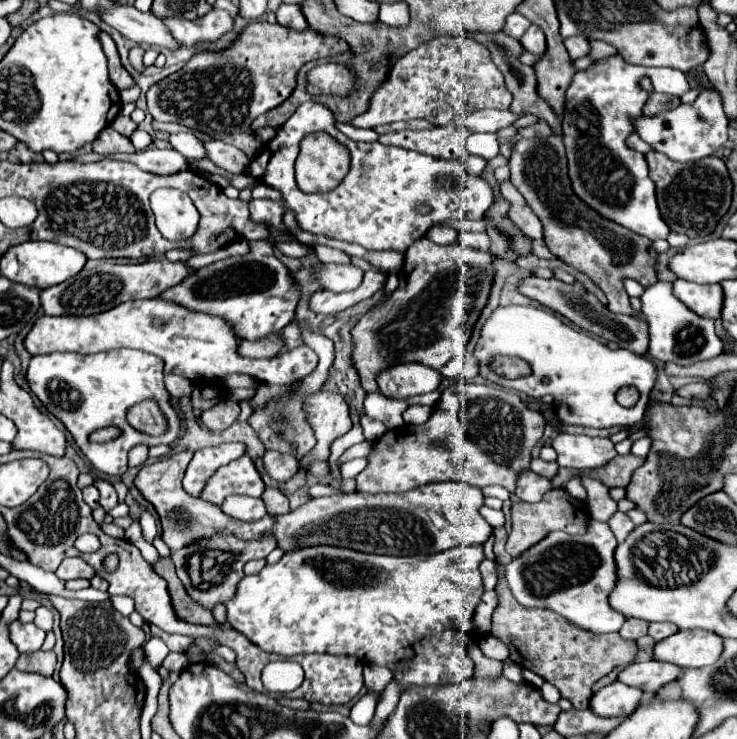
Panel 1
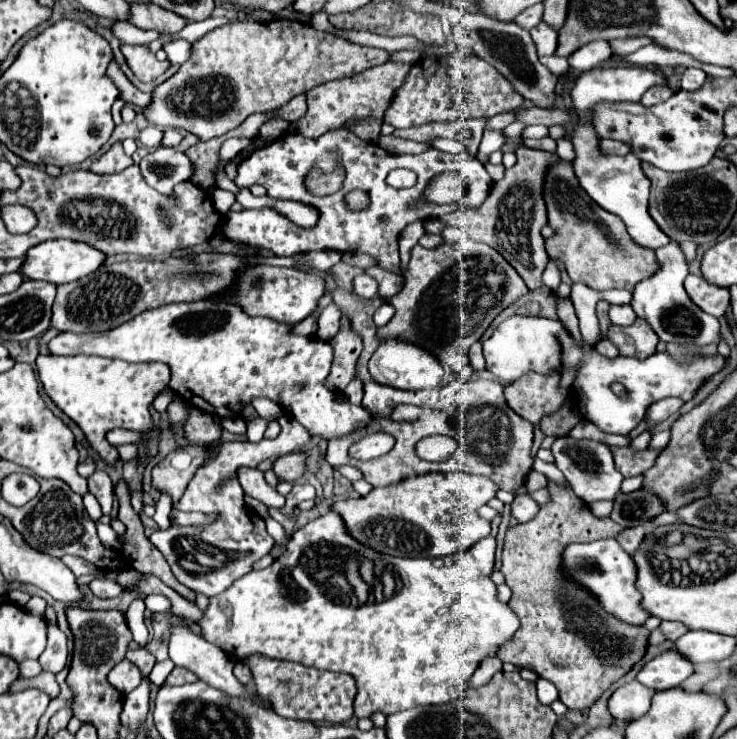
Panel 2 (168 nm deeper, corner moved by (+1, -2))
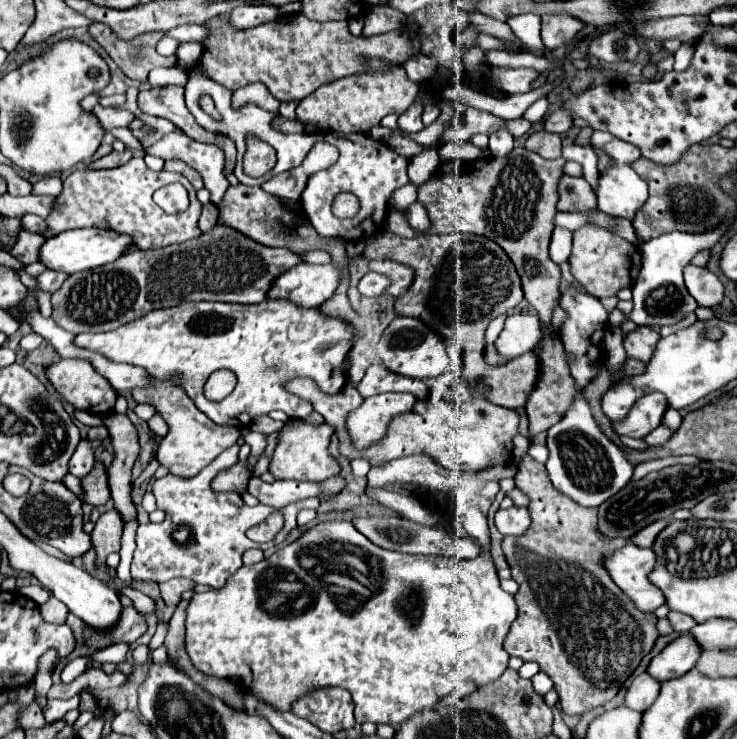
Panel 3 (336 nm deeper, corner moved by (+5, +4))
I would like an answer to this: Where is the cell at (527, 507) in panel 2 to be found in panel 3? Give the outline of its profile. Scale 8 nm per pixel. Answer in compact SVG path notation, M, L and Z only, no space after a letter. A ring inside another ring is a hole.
M510 507L506 511L496 513L494 525L504 537L520 537L530 527L530 513L526 507Z

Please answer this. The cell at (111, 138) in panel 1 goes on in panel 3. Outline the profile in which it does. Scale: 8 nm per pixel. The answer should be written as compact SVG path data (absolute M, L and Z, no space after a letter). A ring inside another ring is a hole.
M126 149L124 153L112 151L110 155L106 155L106 157L98 159L98 161L92 161L92 163L88 165L88 169L114 169L114 167L120 167L120 165L128 163L130 159L132 159L132 151L130 151L130 149Z

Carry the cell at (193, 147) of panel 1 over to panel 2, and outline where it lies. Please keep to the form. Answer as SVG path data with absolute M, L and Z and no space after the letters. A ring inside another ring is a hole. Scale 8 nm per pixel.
M150 125L150 127L146 127L146 129L140 131L140 141L146 147L160 147L162 145L162 137L164 137L164 133L156 125Z

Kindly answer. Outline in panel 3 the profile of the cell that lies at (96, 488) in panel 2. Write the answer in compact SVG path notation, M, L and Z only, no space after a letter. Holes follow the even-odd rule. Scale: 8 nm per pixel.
M82 439L68 463L68 471L76 477L84 477L90 473L92 465L94 465L94 451L100 447L100 441L90 441L90 439Z

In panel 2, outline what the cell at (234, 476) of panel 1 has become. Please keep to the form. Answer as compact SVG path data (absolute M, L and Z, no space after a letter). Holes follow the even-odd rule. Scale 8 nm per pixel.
M240 467L238 469L238 479L240 479L240 485L242 485L246 495L266 503L268 507L282 507L284 505L284 497L266 483L264 473L260 469Z

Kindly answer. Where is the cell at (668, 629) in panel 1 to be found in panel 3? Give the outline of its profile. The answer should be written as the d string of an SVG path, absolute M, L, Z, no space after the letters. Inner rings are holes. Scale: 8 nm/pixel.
M670 611L668 619L670 619L674 631L678 631L678 633L688 633L696 625L696 621L690 615L684 615L684 613L678 613L678 611Z

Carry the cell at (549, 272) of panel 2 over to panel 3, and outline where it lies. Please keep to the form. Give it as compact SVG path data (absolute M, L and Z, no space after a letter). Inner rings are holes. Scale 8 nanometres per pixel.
M554 227L550 241L550 257L554 263L566 263L572 249L572 231L564 227Z

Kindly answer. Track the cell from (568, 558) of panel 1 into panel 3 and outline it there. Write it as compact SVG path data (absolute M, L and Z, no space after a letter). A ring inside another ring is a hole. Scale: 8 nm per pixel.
M628 543L608 557L604 565L614 583L636 603L640 611L656 611L666 603L664 593L648 579L652 567L656 565L656 553L652 549Z

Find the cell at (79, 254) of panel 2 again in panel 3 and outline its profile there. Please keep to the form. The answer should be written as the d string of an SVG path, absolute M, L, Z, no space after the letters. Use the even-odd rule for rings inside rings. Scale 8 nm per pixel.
M98 227L94 229L72 229L72 231L62 231L48 239L44 247L40 249L40 259L46 263L48 269L54 271L64 271L68 275L76 271L86 271L94 269L106 263L116 261L120 255L124 255L132 247L132 241L128 235L120 235L116 231L100 231Z

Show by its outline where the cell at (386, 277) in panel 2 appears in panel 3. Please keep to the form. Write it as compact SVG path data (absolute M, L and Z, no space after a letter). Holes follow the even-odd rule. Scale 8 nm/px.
M390 259L370 261L370 269L376 273L384 273L392 279L388 293L394 297L404 295L404 291L408 291L408 287L412 285L412 279L414 279L414 271L408 265L398 263L398 261L390 261Z

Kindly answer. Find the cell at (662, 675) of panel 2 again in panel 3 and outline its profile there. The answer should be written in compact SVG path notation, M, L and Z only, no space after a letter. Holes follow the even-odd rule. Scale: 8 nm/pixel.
M688 633L674 639L672 643L668 643L664 647L662 653L658 653L652 659L648 673L658 681L674 679L674 677L688 673L696 665L698 657L702 653L702 649L698 649L698 647L700 645L696 643L696 639L692 639L692 635L688 635Z

